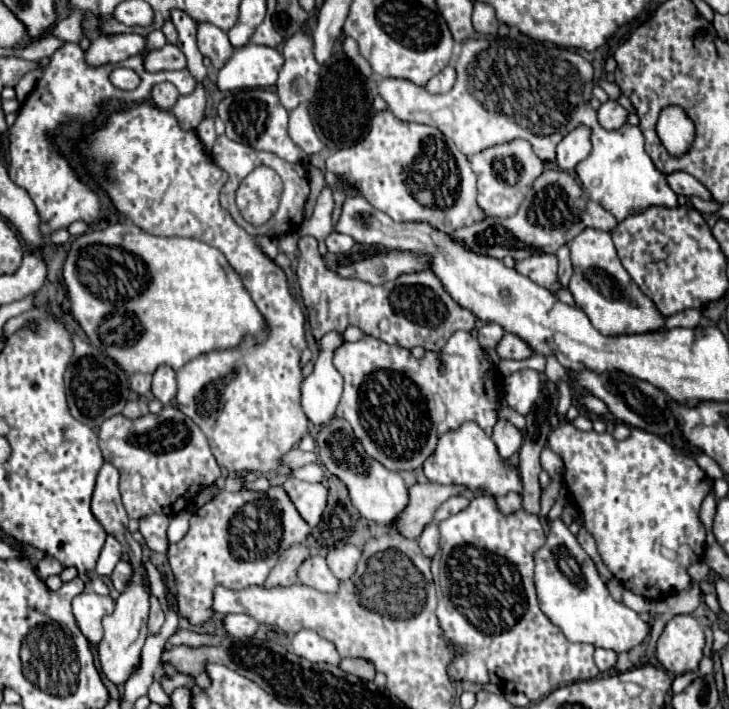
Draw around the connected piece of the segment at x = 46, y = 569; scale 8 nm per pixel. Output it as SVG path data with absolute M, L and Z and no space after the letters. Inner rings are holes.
M44 556L44 558L38 562L36 572L38 572L38 576L40 576L42 580L46 580L50 574L60 574L60 572L62 572L62 564L60 564L56 558L52 558L52 556Z

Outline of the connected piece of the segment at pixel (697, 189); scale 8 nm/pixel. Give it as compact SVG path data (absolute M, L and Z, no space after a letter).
M676 170L672 174L666 176L666 182L668 186L676 192L676 194L684 194L684 196L700 196L704 200L710 200L710 192L690 174L682 172L682 170Z

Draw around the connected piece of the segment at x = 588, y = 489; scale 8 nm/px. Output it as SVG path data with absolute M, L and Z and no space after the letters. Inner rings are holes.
M562 422L548 436L548 446L564 460L564 484L572 502L584 516L584 526L596 538L598 552L608 570L622 582L624 588L656 600L672 590L684 590L690 584L686 568L702 560L706 544L706 528L700 522L702 500L710 492L710 478L702 472L694 458L680 452L656 434L632 428L626 440L616 440L608 432L582 432L570 422Z

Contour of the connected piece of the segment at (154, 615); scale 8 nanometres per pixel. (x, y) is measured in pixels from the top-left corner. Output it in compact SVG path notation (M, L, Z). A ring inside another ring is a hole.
M150 592L150 620L148 620L150 634L158 634L162 624L164 624L164 610L160 606L160 600Z

